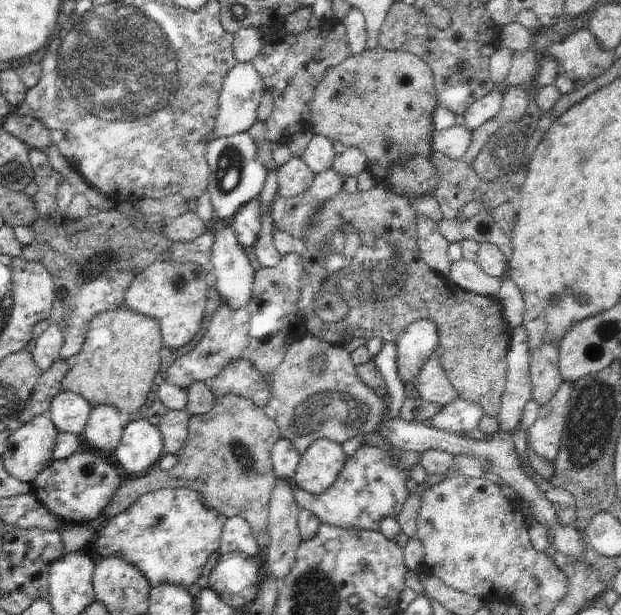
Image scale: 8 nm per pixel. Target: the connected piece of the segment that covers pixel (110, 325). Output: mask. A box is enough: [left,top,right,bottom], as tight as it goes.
[61,306,163,415]

